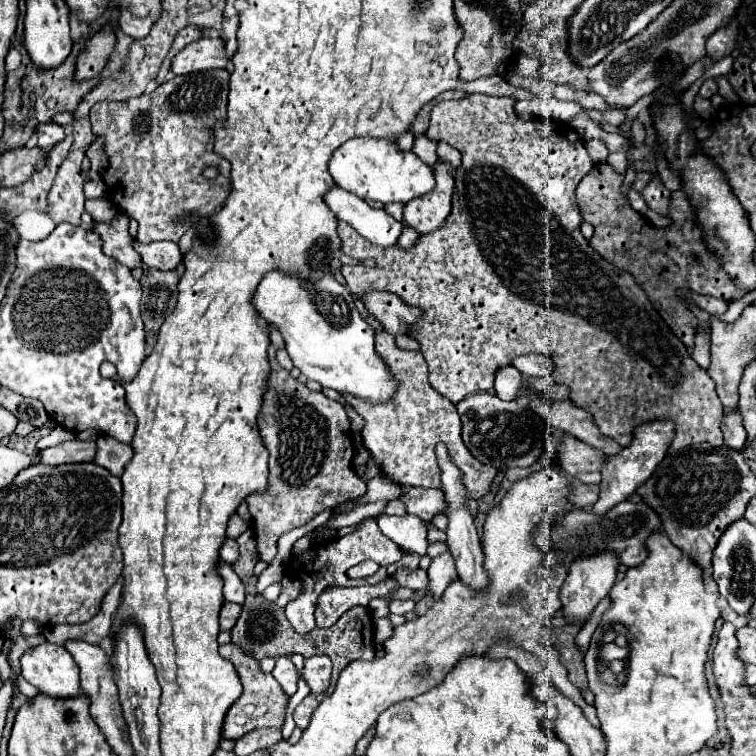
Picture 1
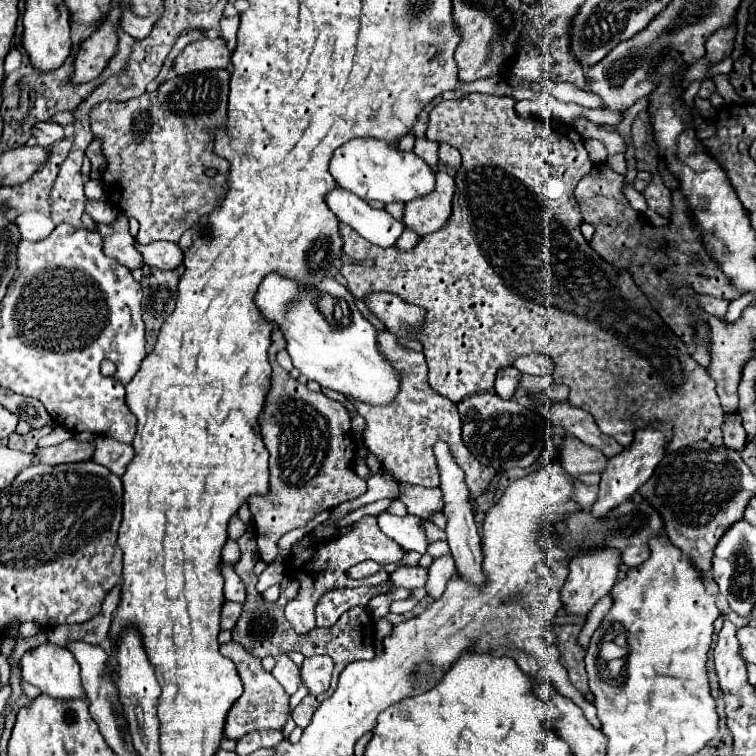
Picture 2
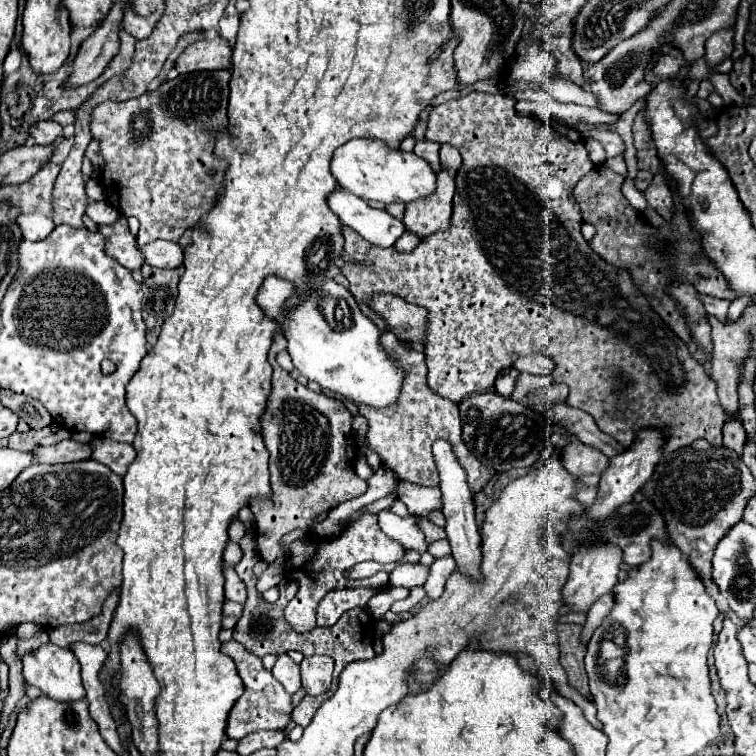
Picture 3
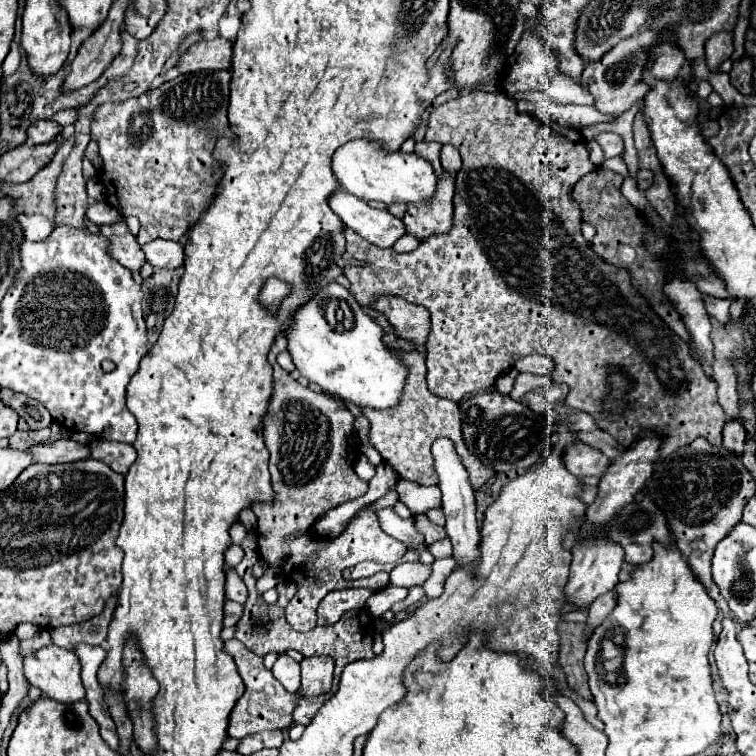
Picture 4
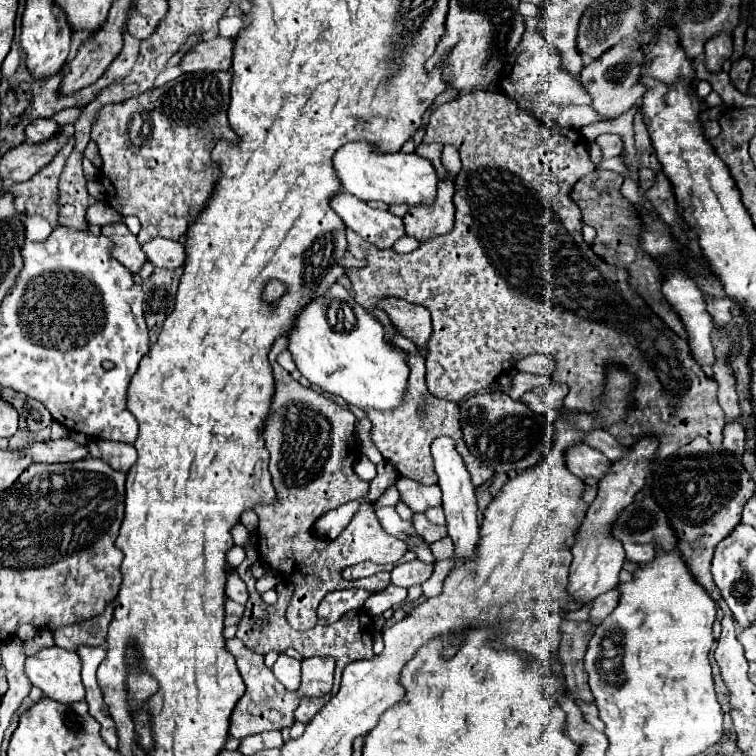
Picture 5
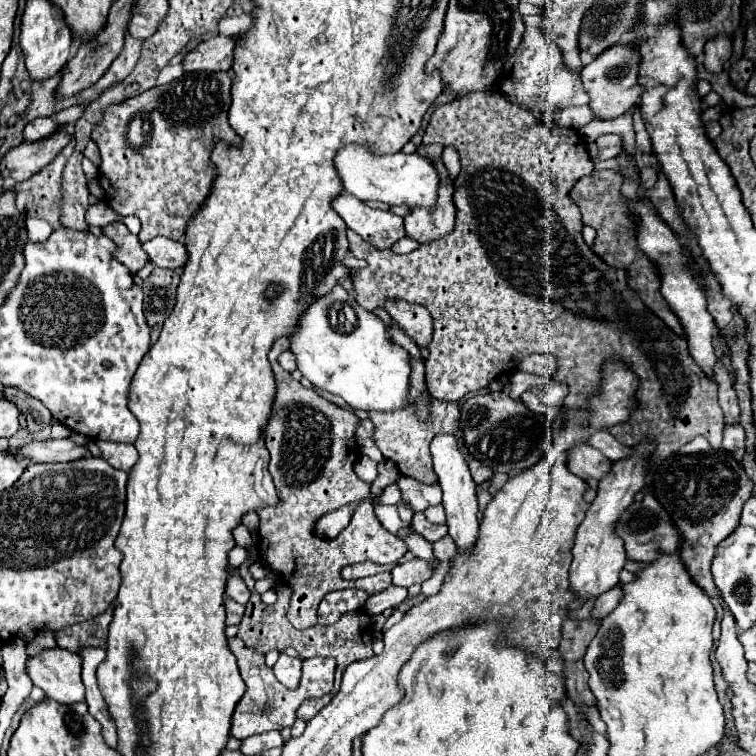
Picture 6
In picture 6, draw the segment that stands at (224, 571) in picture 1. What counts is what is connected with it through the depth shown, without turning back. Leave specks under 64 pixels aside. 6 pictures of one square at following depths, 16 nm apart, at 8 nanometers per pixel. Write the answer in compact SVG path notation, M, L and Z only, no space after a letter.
M230 574L230 576L228 576L226 594L228 594L232 600L236 600L238 604L246 604L246 602L248 602L248 596L250 596L244 580L242 580L240 576L236 576L236 574Z

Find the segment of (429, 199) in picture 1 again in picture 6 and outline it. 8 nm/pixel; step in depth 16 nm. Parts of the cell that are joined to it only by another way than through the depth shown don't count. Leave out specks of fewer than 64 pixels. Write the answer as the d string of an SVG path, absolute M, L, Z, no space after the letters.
M452 182L440 184L434 208L410 208L410 212L404 216L406 236L426 244L428 240L436 240L440 236L450 234L456 220L452 194L454 194Z

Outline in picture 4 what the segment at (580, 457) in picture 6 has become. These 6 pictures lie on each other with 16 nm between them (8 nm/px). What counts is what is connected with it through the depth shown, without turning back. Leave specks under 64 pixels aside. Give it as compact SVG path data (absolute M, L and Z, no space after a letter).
M580 440L568 444L562 452L564 466L570 474L582 476L602 476L610 464L610 460L596 448L582 444Z

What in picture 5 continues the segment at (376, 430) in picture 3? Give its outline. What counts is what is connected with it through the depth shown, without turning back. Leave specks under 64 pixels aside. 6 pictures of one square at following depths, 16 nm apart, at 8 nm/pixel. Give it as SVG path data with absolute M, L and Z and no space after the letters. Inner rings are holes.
M408 354L408 368L410 368L408 396L404 396L404 404L400 404L400 408L394 408L394 410L388 410L388 412L364 410L366 418L372 422L372 432L370 432L372 444L380 450L380 454L386 458L386 462L390 462L396 468L396 472L402 478L410 478L410 480L416 480L420 484L436 484L438 476L434 472L430 444L438 436L450 436L450 438L456 440L456 450L460 450L460 456L462 456L462 460L464 460L464 464L470 472L472 484L476 488L482 486L486 480L490 480L494 476L494 470L480 464L480 460L476 460L468 452L468 448L462 440L458 404L450 402L450 400L440 400L440 398L436 398L428 392L428 388L426 388L426 366L424 366L424 356L422 354L416 354L416 356ZM420 406L428 412L428 416L424 416L424 418L418 416Z

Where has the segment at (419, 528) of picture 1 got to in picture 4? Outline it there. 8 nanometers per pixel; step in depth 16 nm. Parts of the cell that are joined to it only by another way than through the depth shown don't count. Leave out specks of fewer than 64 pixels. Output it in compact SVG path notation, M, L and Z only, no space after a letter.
M392 508L378 510L376 516L378 516L378 522L380 522L380 528L388 536L392 536L398 542L402 542L406 548L414 548L414 550L424 550L426 548L424 536L414 526L414 516L410 516L410 518L404 520Z

